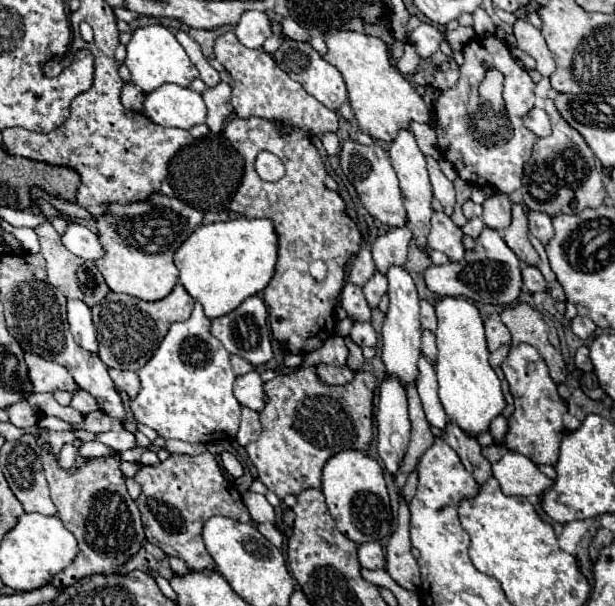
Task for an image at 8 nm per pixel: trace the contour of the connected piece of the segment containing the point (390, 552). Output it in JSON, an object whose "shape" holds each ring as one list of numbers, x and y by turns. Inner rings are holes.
{"shape":[[400,498,400,512,398,512,398,528,392,534,388,546,386,546,386,572,394,578,396,584,400,584,406,590,418,590,420,588,420,570,416,560,410,554,410,512,408,504]]}

